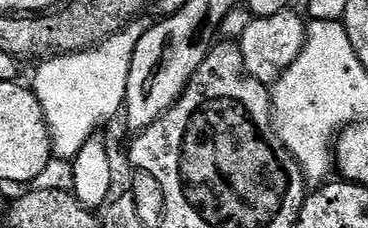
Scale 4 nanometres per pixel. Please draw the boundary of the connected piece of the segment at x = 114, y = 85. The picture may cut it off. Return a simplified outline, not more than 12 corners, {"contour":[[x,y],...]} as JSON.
{"contour":[[146,25],[36,65],[53,155],[71,162],[125,107]]}

